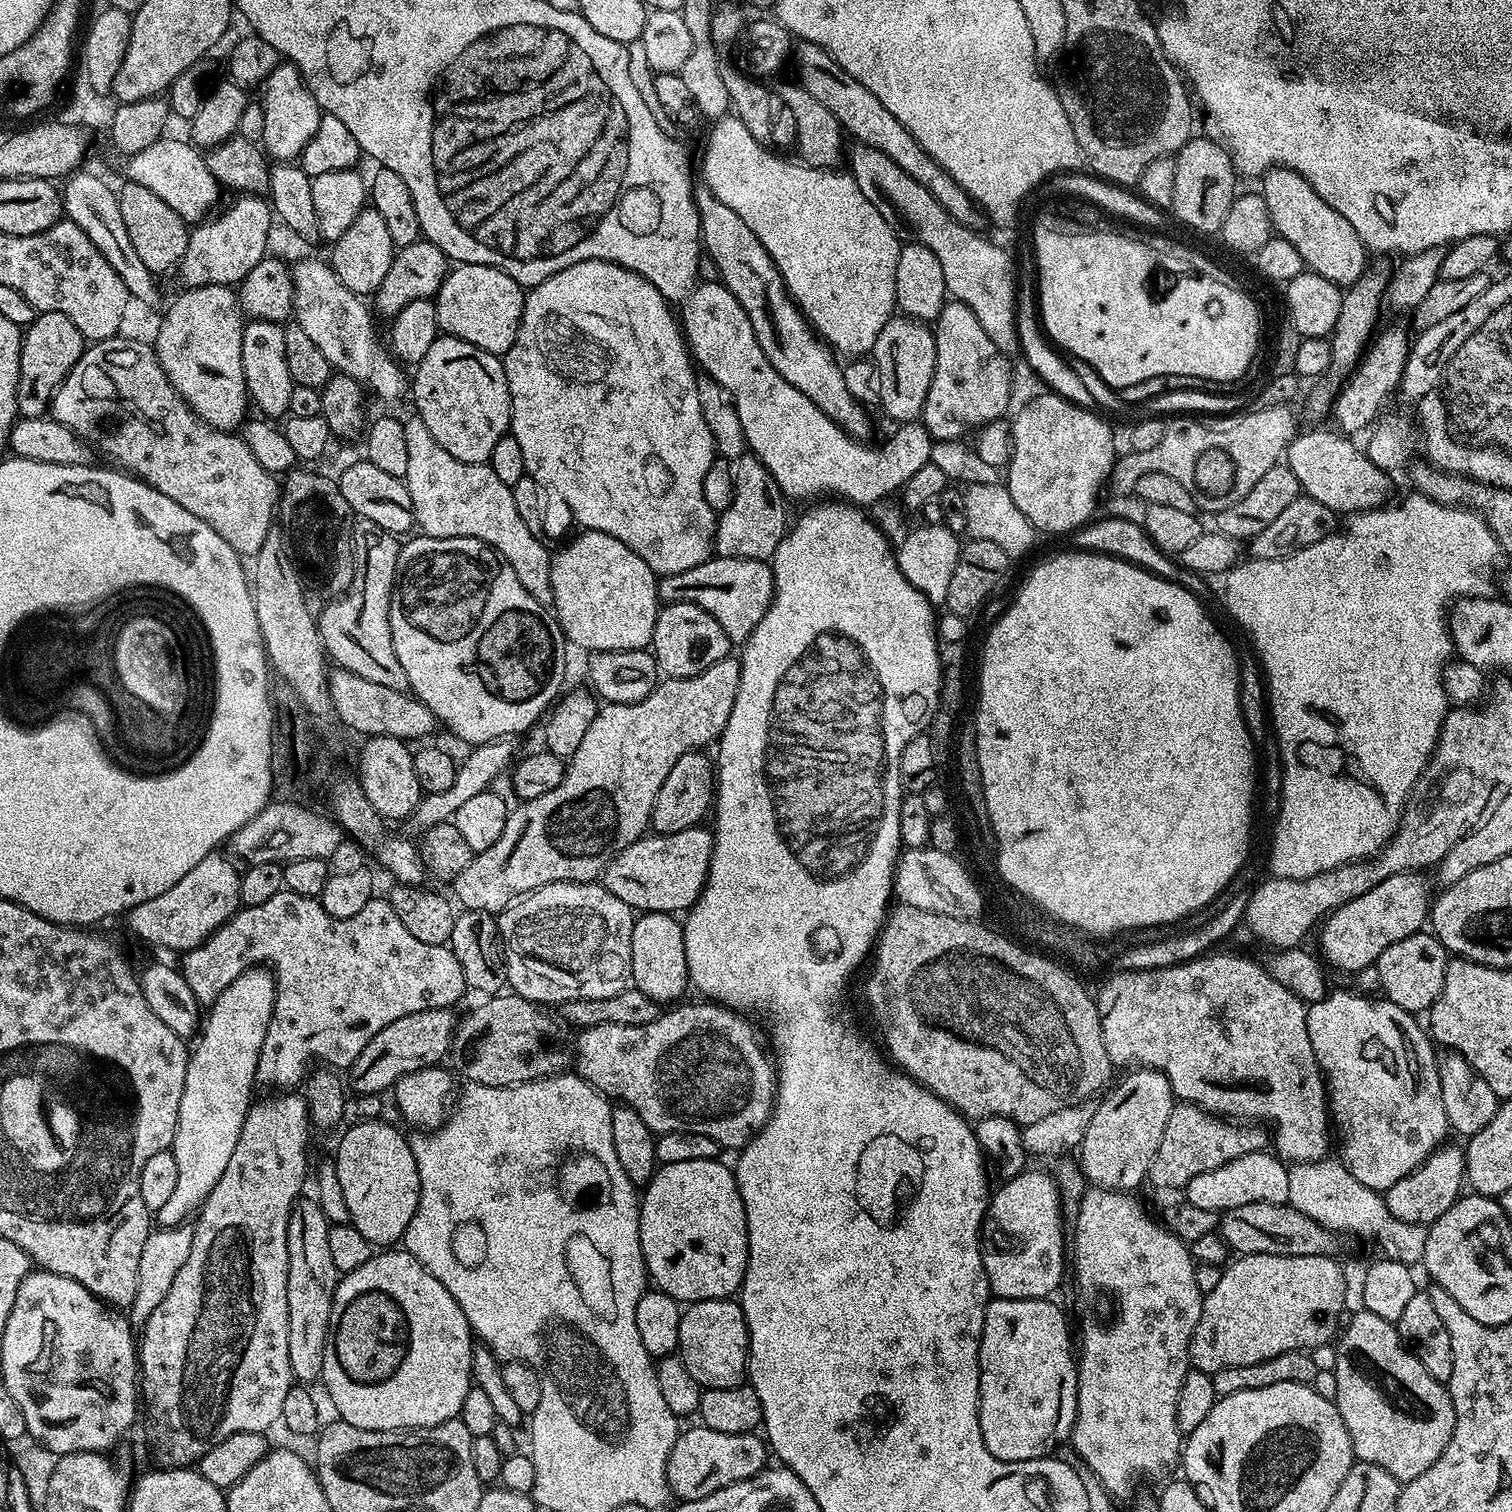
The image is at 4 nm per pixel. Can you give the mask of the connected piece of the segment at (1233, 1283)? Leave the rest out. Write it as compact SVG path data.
M1250 1254L1233 1259L1221 1271L1218 1286L1214 1286L1214 1290L1204 1296L1202 1314L1190 1338L1188 1359L1191 1367L1195 1371L1211 1374L1226 1366L1254 1366L1254 1362L1266 1362L1266 1358L1274 1358L1283 1352L1313 1350L1312 1348L1326 1343L1328 1339L1331 1341L1337 1335L1340 1315L1345 1315L1346 1312L1344 1269L1332 1259L1331 1255L1278 1254Z

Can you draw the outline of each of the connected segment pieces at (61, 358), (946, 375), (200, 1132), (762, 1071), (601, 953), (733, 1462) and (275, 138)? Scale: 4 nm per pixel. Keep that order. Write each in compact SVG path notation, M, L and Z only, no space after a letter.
M41 312L34 322L23 329L18 366L18 413L23 418L38 418L49 411L52 394L70 374L84 352L86 341L83 334L66 318L66 314Z
M949 299L940 309L934 321L936 338L936 361L934 362L934 378L930 382L930 394L926 394L922 423L932 435L933 441L960 440L967 437L968 431L979 430L988 423L1001 419L1012 400L1012 368L1008 365L1009 357L998 350L994 342L990 342L990 334L982 330L978 318L974 318L974 310L960 300Z
M267 967L248 968L207 1009L202 1031L191 1049L186 1066L186 1082L182 1090L182 1102L178 1106L178 1122L176 1133L172 1139L170 1151L174 1154L174 1163L178 1165L178 1179L172 1197L154 1214L159 1227L177 1228L189 1218L199 1213L204 1200L218 1186L218 1178L222 1178L222 1170L226 1170L234 1155L234 1146L238 1146L238 1134L242 1134L244 1116L254 1103L252 1088L257 1087L256 1071L258 1058L262 1050L262 1042L266 1042L266 1030L270 1026L270 1018L274 1014L276 1001L276 978Z
M700 1002L704 1004L677 1003L667 1010L661 1011L660 1017L654 1022L646 1022L646 1026L590 1026L579 1033L574 1040L574 1072L592 1085L597 1092L615 1098L621 1104L629 1104L634 1110L638 1110L638 1118L650 1126L653 1134L673 1132L674 1130L686 1130L694 1134L706 1134L718 1142L721 1149L739 1150L749 1144L760 1133L762 1126L768 1121L772 1112L772 1103L776 1100L776 1065L769 1049L760 1045L756 1032L747 1024L745 1017L739 1011L733 1010L723 1004L715 1002Z
M554 882L542 886L538 890L521 896L514 904L508 905L498 916L498 935L502 941L503 954L506 961L506 984L515 995L523 1000L531 1000L533 1004L541 1006L559 1006L567 1000L581 1000L582 998L610 998L610 994L618 994L629 987L632 978L632 963L630 962L630 938L632 937L632 922L634 909L626 906L622 898L614 898L610 890L606 890L603 883L579 884L578 882Z
M703 1426L695 1427L681 1431L668 1459L668 1487L671 1495L680 1496L676 1498L681 1501L701 1500L714 1494L714 1490L754 1478L769 1463L770 1449L759 1435L751 1432L722 1434Z
M287 62L280 63L270 73L263 85L263 92L263 151L276 162L295 161L302 154L306 142L310 142L310 138L314 138L314 130L318 130L318 122L322 115L318 102L314 98L314 94L310 94L308 85L305 84L300 71L293 64Z

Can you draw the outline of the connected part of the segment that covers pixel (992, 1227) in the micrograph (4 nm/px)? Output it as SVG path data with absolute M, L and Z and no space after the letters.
M1025 1170L999 1186L988 1201L980 1237L991 1295L1002 1300L1051 1297L1064 1274L1064 1256L1066 1260L1066 1221L1056 1181L1049 1173Z

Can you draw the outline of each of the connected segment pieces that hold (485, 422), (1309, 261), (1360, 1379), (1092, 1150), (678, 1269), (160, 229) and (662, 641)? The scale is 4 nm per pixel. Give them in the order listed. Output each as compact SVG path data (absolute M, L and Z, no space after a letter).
M440 334L437 335L436 341L430 346L430 350L426 350L426 358L422 358L422 362L415 365L414 372L416 372L416 377L413 375L410 380L410 400L412 396L413 402L416 403L415 415L420 416L422 422L426 422L426 430L430 430L434 442L438 442L438 446L442 446L442 450L446 450L446 454L458 458L458 462L463 464L487 464L490 454L494 454L494 445L497 444L498 438L509 435L512 426L512 399L506 382L503 359L457 336Z
M1279 166L1270 168L1264 173L1262 183L1262 195L1270 214L1272 231L1302 254L1305 269L1341 286L1358 282L1366 267L1366 249L1354 226L1350 226L1338 210L1326 206L1326 202L1322 202L1322 198L1314 192L1314 186L1310 186L1310 182L1294 170Z
M1363 1310L1351 1313L1350 1319L1352 1321L1343 1325L1335 1341L1337 1396L1334 1403L1350 1434L1353 1457L1357 1461L1365 1460L1374 1466L1382 1466L1382 1470L1394 1474L1394 1478L1401 1482L1418 1478L1422 1470L1434 1466L1438 1454L1446 1450L1450 1434L1454 1434L1456 1415L1450 1394L1441 1381L1426 1374L1426 1366L1422 1366L1422 1362L1418 1362L1404 1345L1393 1321Z
M1141 1067L1129 1072L1132 1073L1116 1089L1113 1087L1103 1097L1105 1100L1100 1105L1097 1103L1093 1107L1090 1126L1086 1126L1084 1141L1078 1149L1078 1167L1083 1172L1085 1181L1097 1188L1113 1188L1116 1192L1132 1192L1140 1183L1148 1180L1154 1154L1158 1154L1162 1134L1166 1134L1166 1122L1170 1122L1170 1114L1174 1107L1172 1087L1166 1074L1162 1074L1157 1068Z
M723 1159L699 1160L698 1162L674 1162L660 1164L652 1174L640 1196L640 1245L644 1255L644 1267L648 1269L651 1283L659 1291L670 1294L677 1302L695 1302L697 1300L727 1300L735 1297L744 1283L746 1262L748 1261L748 1227L746 1210L742 1206L742 1194L738 1190L735 1171L723 1164Z
M124 182L118 188L120 197L120 209L122 210L122 222L126 222L126 234L130 234L130 243L134 246L134 251L138 253L138 258L142 258L142 263L153 273L168 272L177 267L186 254L188 245L189 225L185 224L158 194L153 194L151 190L146 190L146 186L138 186L131 182Z
M664 604L656 619L650 651L656 657L657 669L665 677L686 678L700 676L714 662L725 660L730 655L730 641L726 630L706 610L693 604Z

